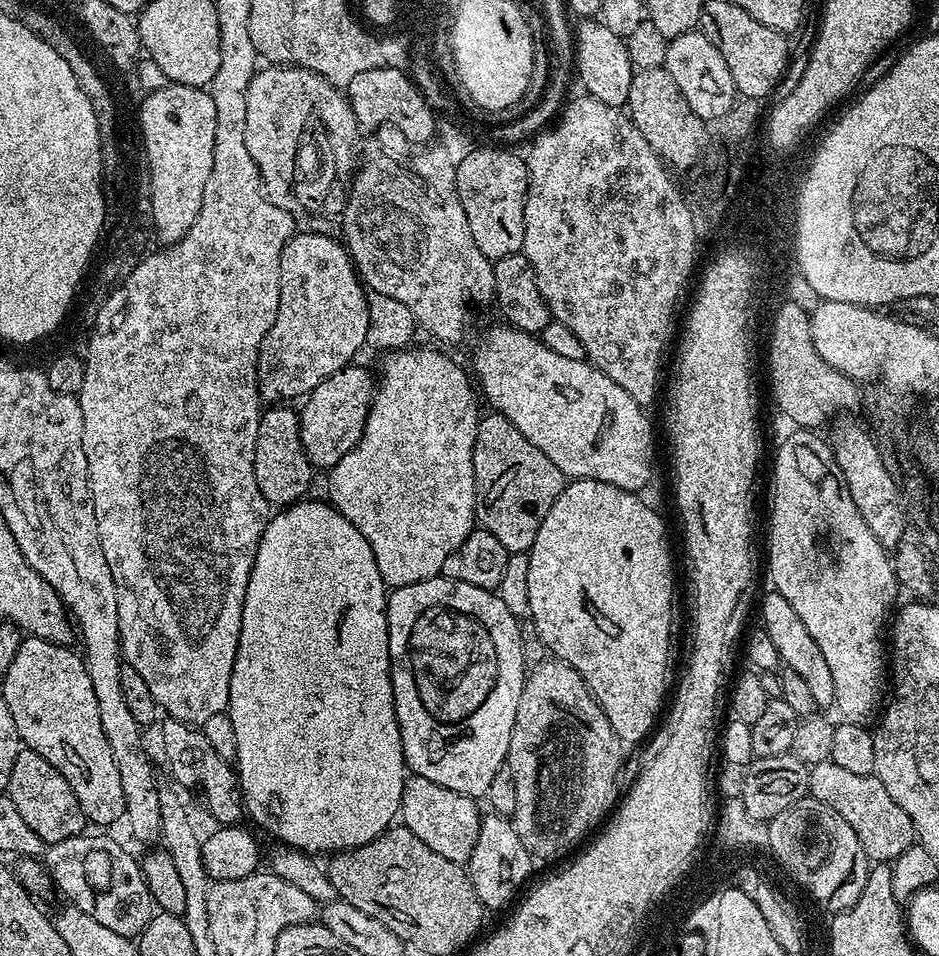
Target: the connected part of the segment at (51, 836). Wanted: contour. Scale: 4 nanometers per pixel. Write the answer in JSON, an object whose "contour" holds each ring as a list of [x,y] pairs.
{"contour":[[[21,747],[20,753],[14,760],[14,768],[10,771],[6,794],[14,802],[18,814],[22,814],[26,826],[30,826],[30,830],[34,830],[34,834],[38,834],[38,838],[42,838],[45,845],[62,842],[85,831],[86,821],[82,814],[82,806],[78,806],[78,798],[74,798],[74,790],[70,790],[70,782],[66,782],[66,778],[62,778],[62,774],[58,774],[58,770],[54,770],[54,766],[50,766],[50,762],[42,758],[42,754],[34,754],[34,750]]]}

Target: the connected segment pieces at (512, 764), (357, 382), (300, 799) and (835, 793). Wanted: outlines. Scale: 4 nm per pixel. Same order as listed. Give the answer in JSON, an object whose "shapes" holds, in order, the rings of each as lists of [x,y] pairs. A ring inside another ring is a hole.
{"shapes":[[[[547,658],[525,675],[522,698],[518,698],[518,714],[514,714],[514,730],[510,730],[510,746],[506,766],[514,774],[518,793],[514,823],[533,858],[554,860],[564,856],[591,828],[599,829],[617,807],[616,775],[624,764],[625,741],[619,740],[592,696],[586,682],[565,660]]],[[[349,366],[341,372],[330,374],[314,390],[303,397],[299,405],[300,437],[302,450],[306,450],[306,458],[313,469],[331,470],[341,458],[350,454],[354,446],[362,438],[368,411],[372,405],[374,376],[364,368]]],[[[305,498],[296,501],[294,504],[281,507],[280,512],[269,519],[266,530],[262,534],[262,538],[258,542],[258,554],[254,558],[254,566],[248,575],[248,585],[246,586],[246,598],[242,606],[242,630],[238,638],[238,654],[234,658],[234,670],[230,674],[230,698],[228,699],[227,714],[230,722],[234,722],[234,738],[238,741],[238,750],[234,767],[238,777],[238,787],[242,797],[242,803],[246,809],[247,815],[252,816],[252,820],[264,832],[269,832],[272,836],[277,836],[281,845],[289,848],[295,848],[298,852],[306,852],[309,854],[317,854],[316,852],[328,852],[327,854],[335,854],[343,852],[349,848],[357,848],[363,844],[369,844],[374,838],[378,838],[387,828],[393,827],[394,814],[400,811],[400,799],[402,798],[402,790],[406,779],[406,765],[404,763],[404,751],[402,750],[402,738],[400,737],[400,727],[398,726],[398,718],[394,710],[394,690],[392,689],[392,663],[390,662],[390,642],[388,641],[388,594],[389,589],[384,583],[382,574],[378,574],[378,562],[374,562],[374,550],[370,550],[370,542],[366,542],[366,538],[362,538],[358,526],[354,526],[354,522],[350,522],[350,518],[346,518],[331,503],[325,502],[323,499],[312,500],[313,498]]],[[[823,760],[811,765],[808,769],[808,790],[811,799],[826,802],[830,810],[842,814],[846,822],[850,822],[850,830],[858,834],[858,842],[862,842],[862,850],[866,850],[869,861],[891,862],[898,854],[909,851],[916,840],[916,831],[910,822],[910,814],[890,798],[886,786],[875,774],[863,776],[838,766],[831,760]]]]}

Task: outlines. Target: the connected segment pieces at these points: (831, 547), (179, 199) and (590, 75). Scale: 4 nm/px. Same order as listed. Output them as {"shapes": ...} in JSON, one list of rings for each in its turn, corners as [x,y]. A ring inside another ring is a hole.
{"shapes":[[[[812,430],[793,433],[781,442],[772,464],[772,513],[768,516],[771,587],[794,606],[802,626],[810,630],[810,638],[818,642],[818,650],[826,657],[834,678],[834,708],[840,711],[839,719],[868,726],[881,715],[886,700],[886,644],[880,641],[880,635],[885,635],[886,621],[898,593],[893,561],[889,549],[882,547],[874,538],[874,530],[866,526],[866,518],[858,514],[831,443]]],[[[169,82],[157,92],[147,93],[139,101],[139,123],[148,136],[148,152],[152,152],[152,195],[148,197],[152,224],[156,227],[156,236],[161,245],[177,244],[194,226],[198,210],[202,210],[202,194],[206,190],[206,181],[210,179],[210,170],[214,170],[214,98],[211,91],[185,84]]],[[[584,18],[579,23],[574,28],[574,72],[577,77],[580,75],[580,84],[584,87],[581,89],[598,102],[606,102],[606,106],[623,109],[628,103],[634,71],[625,37],[614,34],[614,30],[606,30],[596,18]]]]}

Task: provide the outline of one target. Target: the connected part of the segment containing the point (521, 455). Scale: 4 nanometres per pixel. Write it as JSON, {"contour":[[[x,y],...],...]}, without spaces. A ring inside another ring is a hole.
{"contour":[[[500,412],[481,415],[474,438],[474,482],[476,483],[476,518],[509,554],[531,552],[542,518],[562,494],[566,477],[530,438],[518,431]]]}

